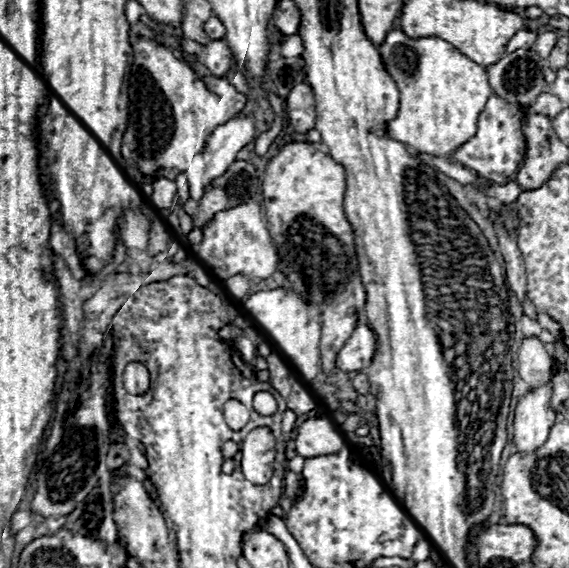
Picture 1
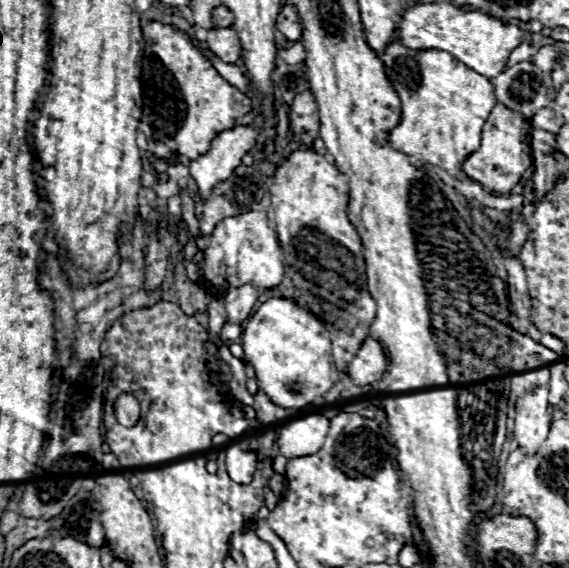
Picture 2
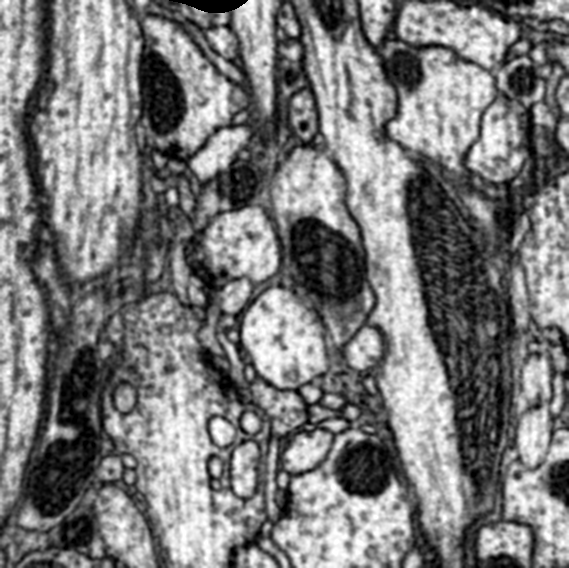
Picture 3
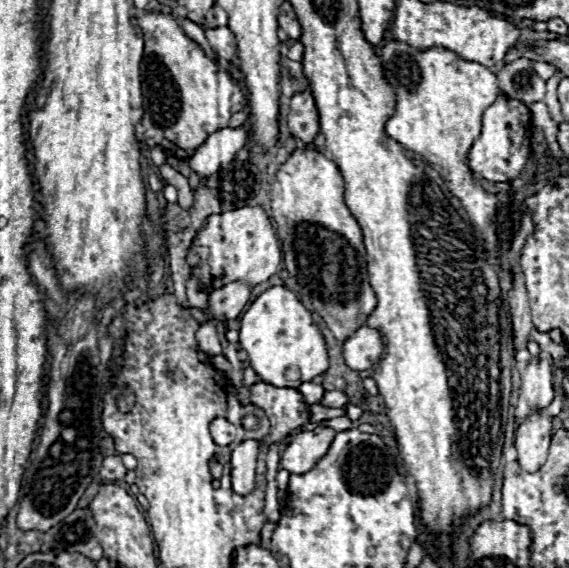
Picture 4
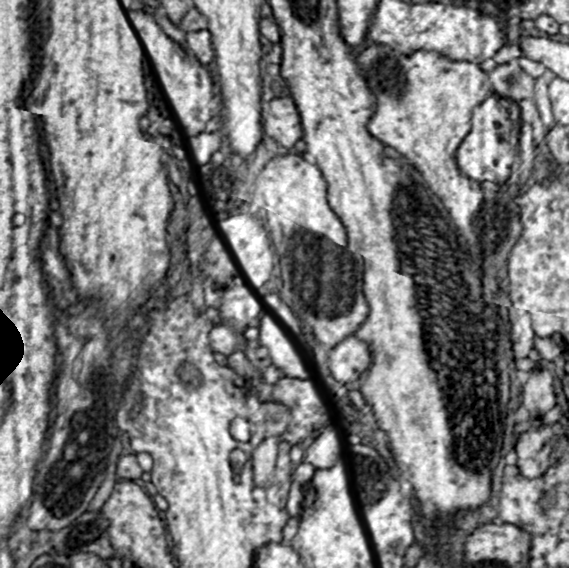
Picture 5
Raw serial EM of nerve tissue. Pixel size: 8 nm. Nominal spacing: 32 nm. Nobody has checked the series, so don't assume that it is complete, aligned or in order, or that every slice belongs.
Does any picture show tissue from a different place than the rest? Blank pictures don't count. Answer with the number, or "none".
none

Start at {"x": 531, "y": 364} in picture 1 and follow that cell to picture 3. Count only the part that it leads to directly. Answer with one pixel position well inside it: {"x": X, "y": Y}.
{"x": 536, "y": 377}

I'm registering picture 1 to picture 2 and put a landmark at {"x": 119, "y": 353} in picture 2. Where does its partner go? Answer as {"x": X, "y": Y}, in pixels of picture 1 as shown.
{"x": 130, "y": 325}

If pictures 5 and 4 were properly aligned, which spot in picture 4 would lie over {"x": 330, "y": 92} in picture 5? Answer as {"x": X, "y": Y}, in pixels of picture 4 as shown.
{"x": 350, "y": 89}

